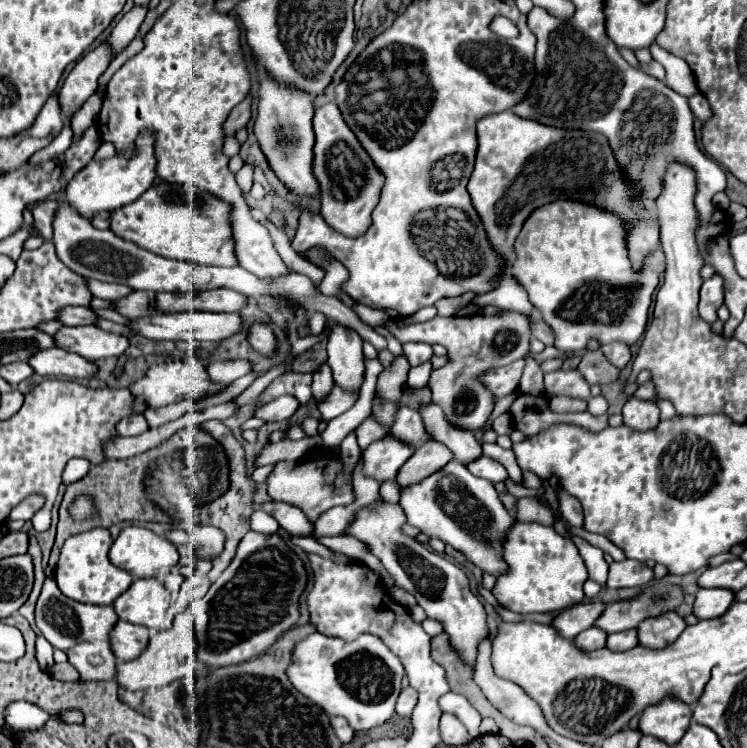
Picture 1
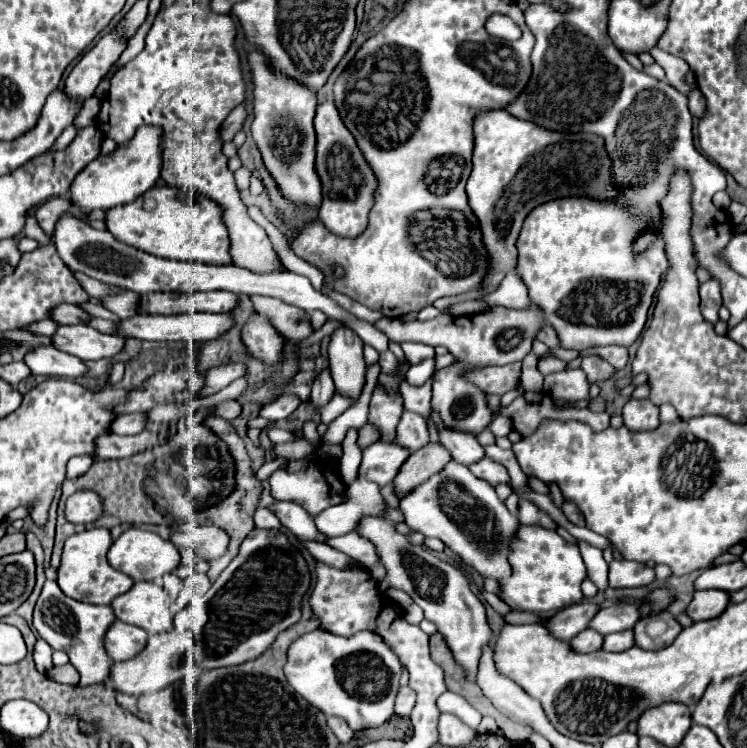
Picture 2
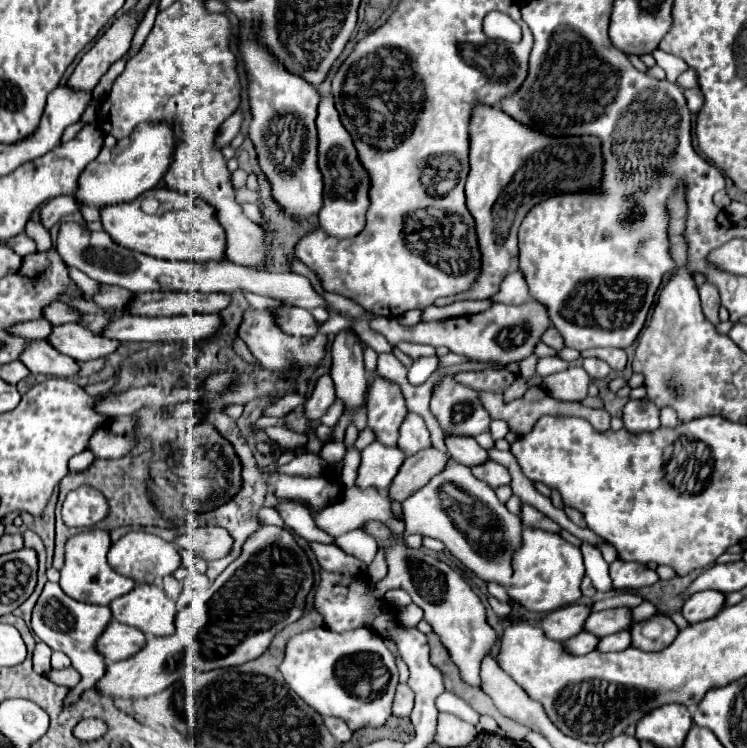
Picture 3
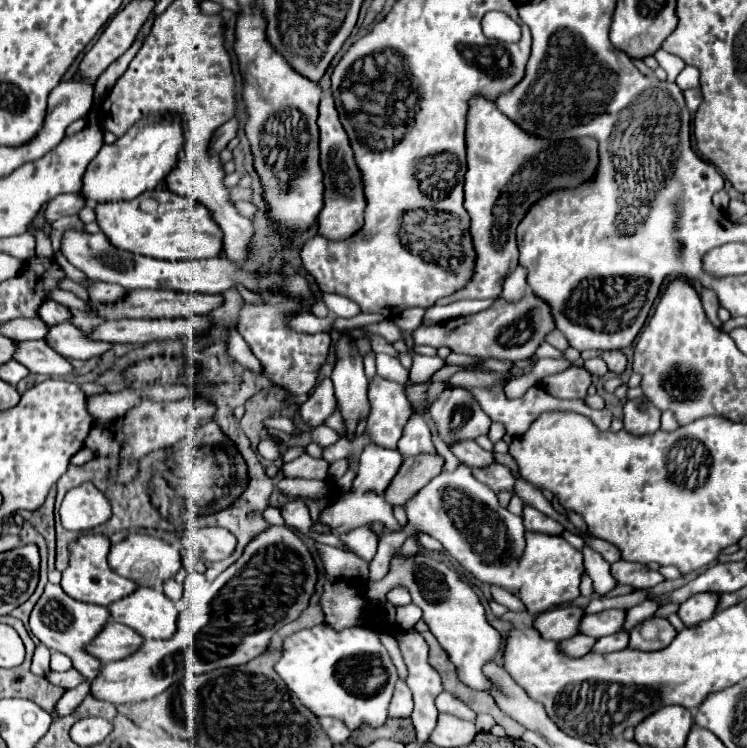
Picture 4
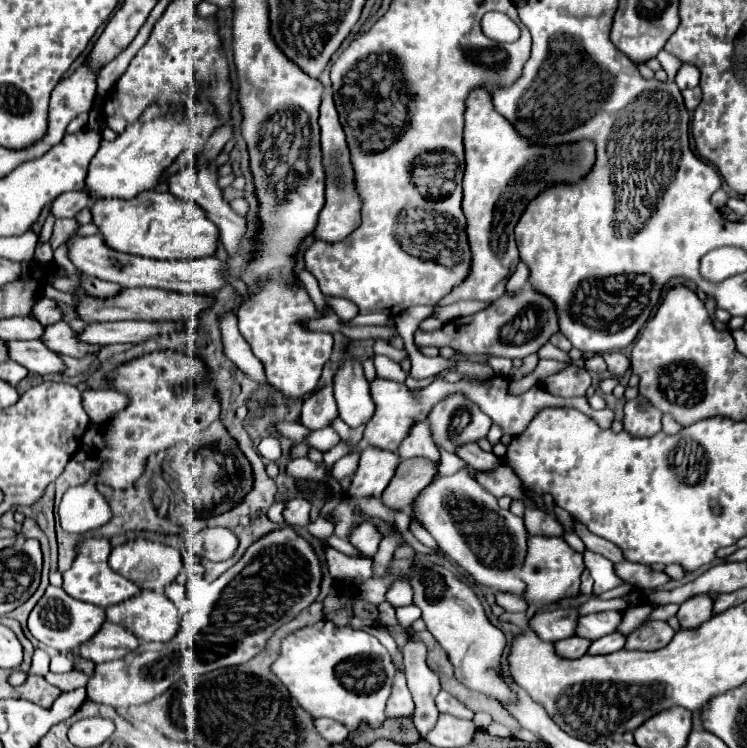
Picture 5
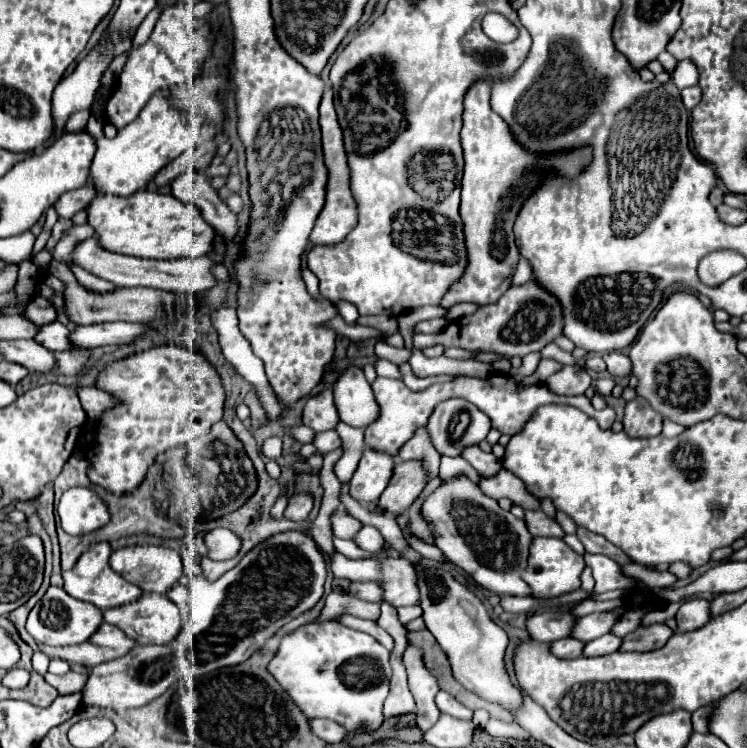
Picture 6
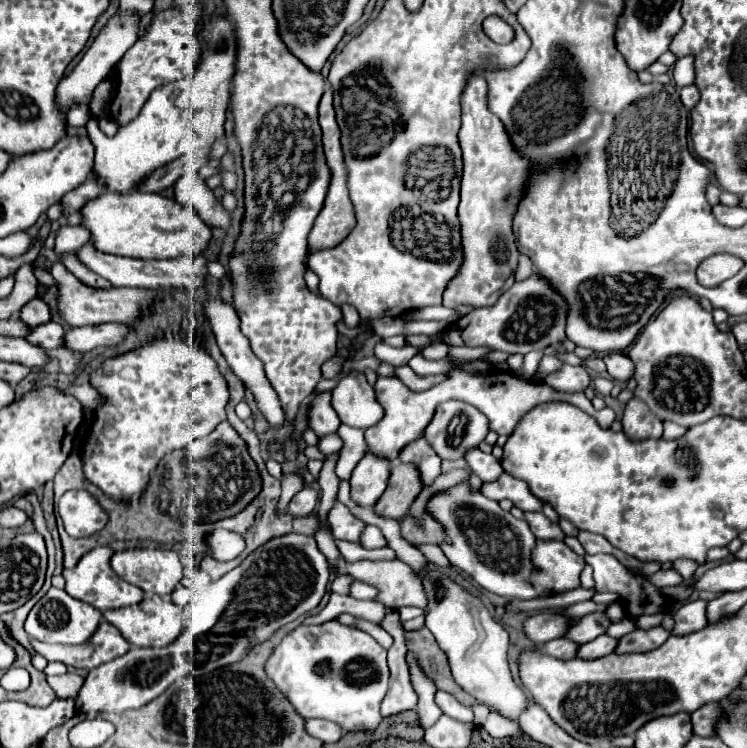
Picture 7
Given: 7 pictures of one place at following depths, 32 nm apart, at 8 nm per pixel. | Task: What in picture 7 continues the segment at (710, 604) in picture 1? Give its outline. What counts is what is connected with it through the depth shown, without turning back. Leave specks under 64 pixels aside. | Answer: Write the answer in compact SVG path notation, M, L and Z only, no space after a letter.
M694 600L694 602L684 602L682 608L674 614L676 626L672 630L672 634L682 636L688 632L698 632L700 628L704 628L708 624L706 618L706 602L704 600Z

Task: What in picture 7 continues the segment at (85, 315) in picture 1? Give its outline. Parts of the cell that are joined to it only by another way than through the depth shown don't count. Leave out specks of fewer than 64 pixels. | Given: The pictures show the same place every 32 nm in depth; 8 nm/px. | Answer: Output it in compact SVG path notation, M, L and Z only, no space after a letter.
M32 298L34 304L24 304L22 310L20 310L20 320L24 320L26 324L30 326L40 326L40 324L46 324L50 322L52 318L52 312L48 308L48 304L42 300L42 298Z

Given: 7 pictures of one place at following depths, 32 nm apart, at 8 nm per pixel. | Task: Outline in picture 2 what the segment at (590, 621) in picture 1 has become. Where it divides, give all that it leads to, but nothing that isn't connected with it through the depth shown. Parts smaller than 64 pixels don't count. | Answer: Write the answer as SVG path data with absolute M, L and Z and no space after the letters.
M584 602L584 604L572 604L560 612L556 612L546 626L552 628L554 636L560 636L560 640L572 640L576 634L588 628L590 620L596 616L600 606L596 602Z

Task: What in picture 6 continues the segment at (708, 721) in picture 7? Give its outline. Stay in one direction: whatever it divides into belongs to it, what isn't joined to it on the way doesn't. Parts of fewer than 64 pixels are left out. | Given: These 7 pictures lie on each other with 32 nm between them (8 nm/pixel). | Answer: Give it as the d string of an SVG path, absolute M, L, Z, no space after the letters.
M704 706L704 708L700 708L700 710L696 710L694 714L692 714L692 724L694 724L694 730L696 732L708 732L708 714L710 714L710 706Z

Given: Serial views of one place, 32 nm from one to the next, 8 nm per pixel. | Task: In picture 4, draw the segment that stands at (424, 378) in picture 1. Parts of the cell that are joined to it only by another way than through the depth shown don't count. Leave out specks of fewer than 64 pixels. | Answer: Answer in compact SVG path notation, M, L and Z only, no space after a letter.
M410 352L412 366L409 370L409 379L414 384L428 381L435 372L445 366L445 361L439 356L428 357Z

